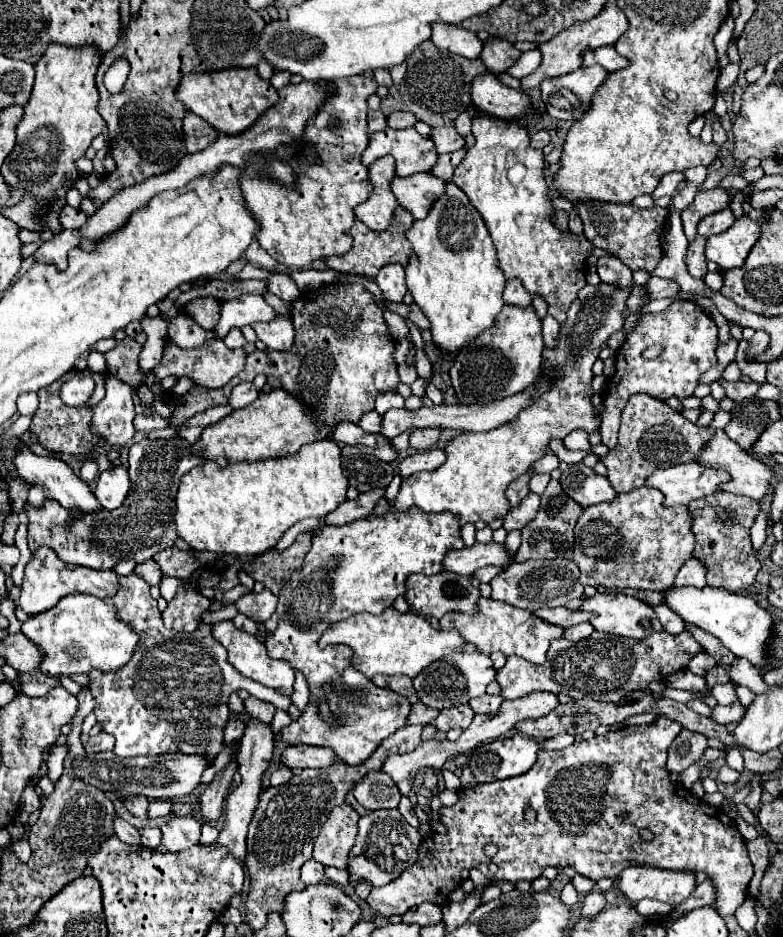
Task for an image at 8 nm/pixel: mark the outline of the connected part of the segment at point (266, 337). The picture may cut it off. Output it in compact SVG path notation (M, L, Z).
M277 314L271 322L261 322L253 326L257 338L271 350L287 350L293 346L295 330L289 316Z

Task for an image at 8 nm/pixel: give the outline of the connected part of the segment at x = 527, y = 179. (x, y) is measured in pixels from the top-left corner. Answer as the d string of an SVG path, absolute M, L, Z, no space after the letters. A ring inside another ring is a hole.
M475 114L471 120L473 120L471 130L473 130L473 136L475 136L475 146L465 154L461 166L455 168L453 182L469 196L471 204L481 212L481 216L483 216L483 220L485 220L485 226L487 226L487 230L489 230L489 234L491 234L491 238L493 238L493 244L495 244L495 248L497 248L497 258L499 258L499 262L501 262L501 270L503 270L505 278L519 278L519 280L523 282L523 286L525 286L531 294L541 294L541 296L547 300L547 304L549 304L549 314L555 316L557 322L565 322L565 318L567 318L565 314L567 314L571 302L577 300L577 292L587 284L587 282L585 282L585 260L591 256L593 244L591 244L587 238L583 238L581 234L573 234L573 232L565 234L565 232L561 232L561 230L555 226L555 222L553 222L553 220L555 220L555 208L553 208L553 204L551 204L551 194L549 194L549 186L547 186L547 180L545 180L545 166L547 166L547 164L545 164L545 156L543 156L543 150L531 148L529 132L527 132L523 120L501 120L501 118L487 116L487 114Z

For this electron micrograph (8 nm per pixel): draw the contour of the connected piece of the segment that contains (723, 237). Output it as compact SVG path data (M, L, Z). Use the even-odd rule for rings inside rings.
M741 216L729 230L713 236L707 242L707 260L713 260L721 270L743 266L759 234L759 224L749 216Z

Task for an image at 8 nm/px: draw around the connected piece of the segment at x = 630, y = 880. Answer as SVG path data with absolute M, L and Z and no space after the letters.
M631 866L621 872L619 890L623 896L637 904L643 898L655 898L659 902L667 902L671 906L679 906L687 900L695 890L695 874L693 872L671 872L647 866Z

